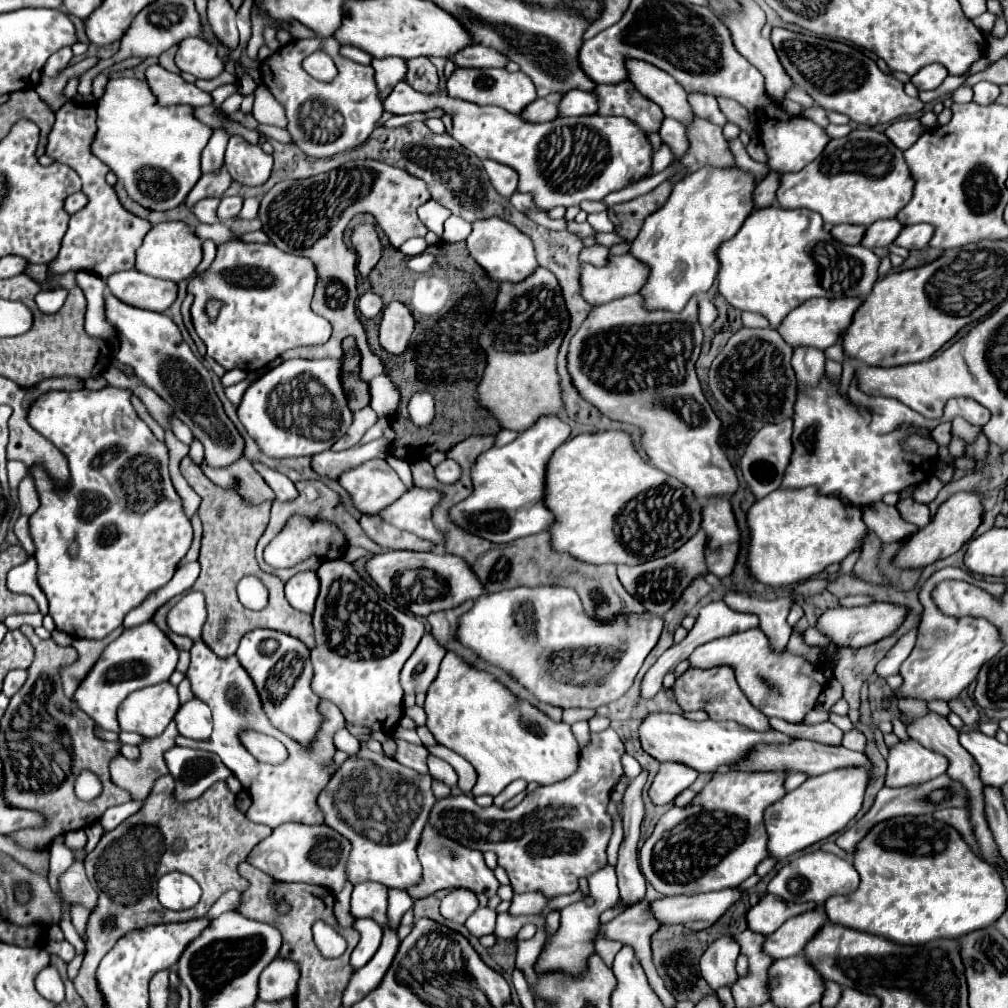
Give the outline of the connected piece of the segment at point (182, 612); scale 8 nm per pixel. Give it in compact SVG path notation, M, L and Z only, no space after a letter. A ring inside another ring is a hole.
M187 592L167 614L167 624L171 630L177 630L177 634L187 636L195 640L191 648L191 664L187 670L187 678L191 682L193 694L203 700L211 712L213 712L213 734L209 740L189 740L185 736L175 738L177 746L189 746L189 748L203 748L213 750L221 762L239 778L243 788L251 796L251 806L245 812L245 816L251 822L265 824L269 828L277 828L285 822L299 822L299 824L321 824L321 810L317 810L317 794L325 788L325 782L329 782L335 766L331 766L331 758L335 754L333 746L333 734L345 726L345 718L341 710L329 702L321 702L321 714L323 714L323 726L317 734L319 744L311 744L309 748L297 746L297 742L289 742L285 734L279 730L273 730L269 726L269 720L265 720L265 714L261 714L261 700L257 698L257 690L249 678L249 674L243 670L239 660L235 656L229 656L225 660L217 658L199 638L201 638L203 624L207 620L205 596L201 592ZM251 728L255 732L269 734L283 742L287 748L287 758L281 764L263 764L255 760L241 744L239 744L239 732Z

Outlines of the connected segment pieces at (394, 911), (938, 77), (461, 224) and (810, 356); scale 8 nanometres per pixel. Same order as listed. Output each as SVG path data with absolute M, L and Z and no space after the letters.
M389 888L389 924L399 926L401 916L413 906L413 900L405 890Z
M927 64L911 76L911 82L917 90L935 90L947 78L947 70L941 64Z
M451 216L447 222L445 222L445 232L441 236L443 242L461 242L469 236L469 230L471 230L471 224L459 216Z
M793 348L793 368L799 382L817 384L825 374L825 354L815 348Z

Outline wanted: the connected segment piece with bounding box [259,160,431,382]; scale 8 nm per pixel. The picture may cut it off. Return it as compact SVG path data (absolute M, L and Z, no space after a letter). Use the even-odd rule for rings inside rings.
M355 160L345 162L343 166L313 176L305 180L283 180L275 184L261 200L259 220L263 232L269 240L283 252L293 252L315 262L319 270L319 282L315 288L315 298L321 296L321 304L327 306L329 300L339 300L339 328L337 314L321 314L331 322L333 334L327 344L295 348L283 354L287 358L341 358L341 340L345 336L355 336L361 350L361 378L371 382L375 376L385 372L385 366L379 356L367 346L365 328L357 316L359 295L357 293L357 255L349 251L343 242L343 232L349 220L359 213L373 214L377 224L384 231L393 248L398 249L405 240L413 236L425 236L427 226L419 224L417 206L431 200L427 184L421 178L411 176L409 172L389 166L379 160ZM421 228L421 230L419 230Z

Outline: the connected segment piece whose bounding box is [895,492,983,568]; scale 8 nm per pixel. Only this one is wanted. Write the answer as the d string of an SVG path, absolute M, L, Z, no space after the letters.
M957 492L947 502L943 502L935 514L935 518L929 522L929 526L921 528L917 534L913 534L909 540L905 540L905 546L901 548L897 556L897 566L901 568L923 568L933 564L935 560L947 558L955 554L979 528L983 518L983 496L975 492Z

